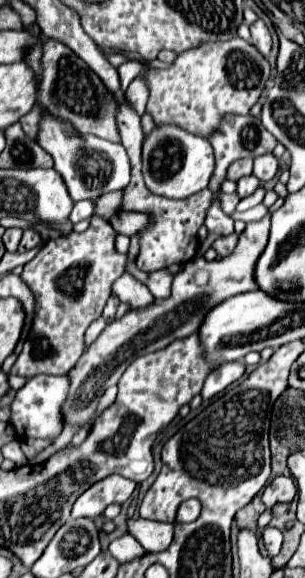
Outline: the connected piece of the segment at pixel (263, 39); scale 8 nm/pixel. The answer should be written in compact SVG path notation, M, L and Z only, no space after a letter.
M258 19L254 25L250 25L250 33L252 33L252 43L254 43L254 47L256 47L264 57L268 57L268 55L270 55L270 49L272 49L272 39L270 39L270 31L268 31L268 27L264 25L264 21Z

